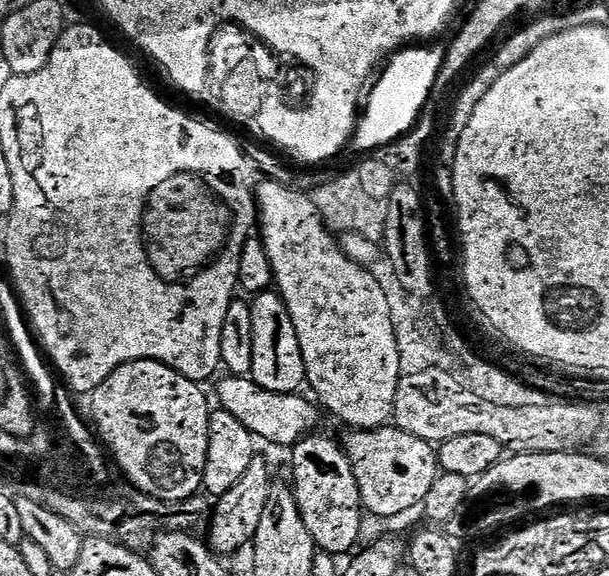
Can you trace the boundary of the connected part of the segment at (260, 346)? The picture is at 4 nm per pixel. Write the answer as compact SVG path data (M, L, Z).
M275 290L261 291L251 300L254 321L254 361L251 379L262 389L290 395L305 386L308 370L302 357L298 333L288 312L288 306Z

